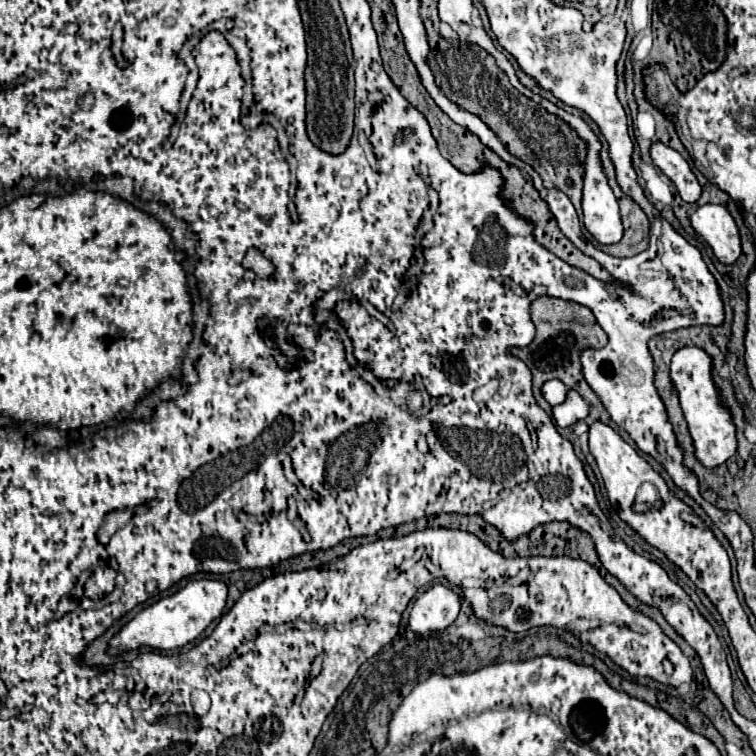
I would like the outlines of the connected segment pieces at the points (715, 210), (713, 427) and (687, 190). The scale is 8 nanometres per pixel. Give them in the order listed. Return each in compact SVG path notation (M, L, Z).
M699 205L689 215L691 227L701 235L721 263L735 263L741 255L739 229L723 205Z
M683 347L683 349L675 351L675 355L671 359L669 377L679 395L679 405L685 415L685 421L689 425L689 435L691 435L691 441L695 447L697 461L703 467L723 465L735 453L737 439L735 439L735 425L731 421L729 411L725 411L719 405L719 395L717 395L717 389L711 379L711 357L699 347Z
M661 141L651 143L649 153L651 153L653 165L673 181L679 197L687 203L695 203L701 195L701 185L697 183L689 163L675 149L663 145Z

